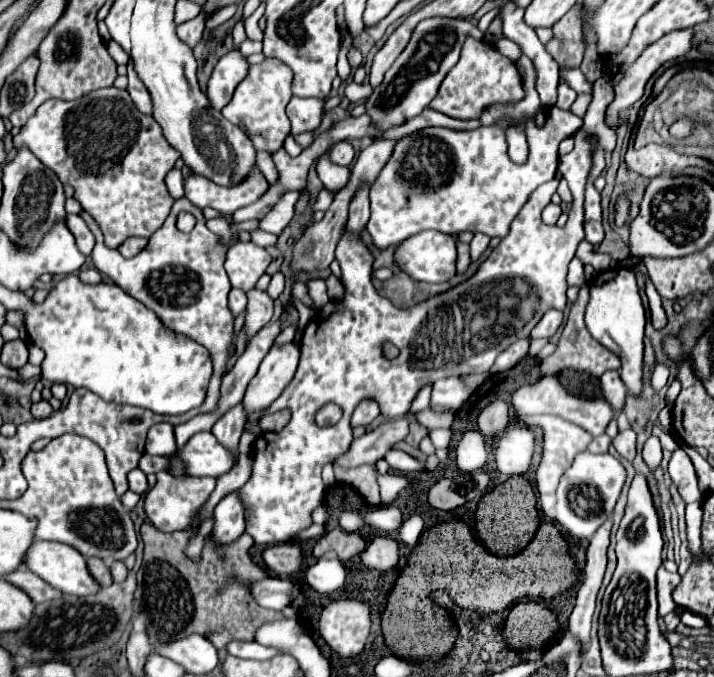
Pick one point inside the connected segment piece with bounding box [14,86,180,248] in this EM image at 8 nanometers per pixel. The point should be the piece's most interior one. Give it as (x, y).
(115, 159)

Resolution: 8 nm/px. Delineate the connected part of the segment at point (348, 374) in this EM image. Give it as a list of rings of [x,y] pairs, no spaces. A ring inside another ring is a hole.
[[[578,130],[574,134],[576,146],[570,154],[562,156],[558,162],[558,170],[563,174],[563,178],[568,182],[570,190],[574,190],[574,202],[570,210],[570,218],[564,228],[558,226],[546,226],[540,218],[542,210],[546,204],[550,204],[550,196],[556,192],[556,180],[550,180],[542,186],[538,186],[528,202],[522,206],[518,218],[512,220],[510,232],[500,240],[500,244],[493,249],[492,253],[476,270],[476,274],[458,286],[440,292],[436,296],[428,296],[414,308],[396,308],[390,300],[380,296],[370,280],[374,257],[362,238],[352,238],[348,230],[344,228],[344,236],[340,236],[340,242],[336,246],[336,260],[340,262],[342,268],[342,284],[344,284],[344,298],[338,302],[328,302],[320,310],[314,312],[314,318],[306,326],[304,334],[304,346],[300,350],[300,360],[298,370],[292,381],[284,389],[282,394],[266,409],[268,414],[278,410],[288,408],[291,411],[291,419],[282,428],[282,432],[274,436],[274,441],[266,440],[264,443],[254,443],[252,452],[252,474],[248,482],[238,490],[238,496],[244,504],[246,512],[246,532],[254,538],[256,544],[282,544],[290,542],[294,534],[300,530],[308,528],[312,524],[312,510],[322,504],[322,478],[320,470],[324,464],[334,462],[336,456],[346,454],[348,446],[352,444],[352,426],[350,426],[350,416],[354,408],[358,406],[360,400],[364,398],[374,398],[380,404],[380,412],[384,418],[400,418],[410,410],[412,400],[420,392],[422,386],[434,384],[440,378],[446,376],[464,376],[472,374],[478,370],[488,370],[496,356],[506,350],[512,342],[530,336],[530,330],[534,324],[542,318],[542,314],[550,308],[564,310],[566,308],[566,272],[568,264],[576,254],[578,242],[584,238],[584,184],[592,166],[592,148],[588,146],[586,138],[588,136],[584,130]],[[534,290],[540,290],[540,298],[534,294]],[[526,318],[526,330],[520,334],[516,330],[516,322],[524,322]],[[382,342],[392,342],[398,346],[400,354],[394,360],[386,360],[382,356]],[[334,402],[342,408],[344,416],[340,418],[338,424],[320,428],[314,422],[314,414],[320,406]]]

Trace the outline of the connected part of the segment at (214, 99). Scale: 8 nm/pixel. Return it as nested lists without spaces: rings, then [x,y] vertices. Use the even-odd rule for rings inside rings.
[[[232,50],[218,60],[206,88],[206,96],[212,102],[214,110],[222,110],[232,100],[234,88],[246,78],[248,66],[250,64],[240,54],[240,50]]]

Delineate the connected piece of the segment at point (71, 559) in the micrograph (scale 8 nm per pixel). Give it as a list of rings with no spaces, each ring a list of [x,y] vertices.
[[[34,540],[28,548],[28,554],[24,554],[24,566],[32,570],[36,576],[40,576],[44,582],[48,582],[52,588],[60,590],[62,594],[74,594],[74,596],[90,596],[100,590],[98,582],[90,576],[86,558],[80,556],[78,550],[72,546],[60,544],[60,542],[42,542]]]

